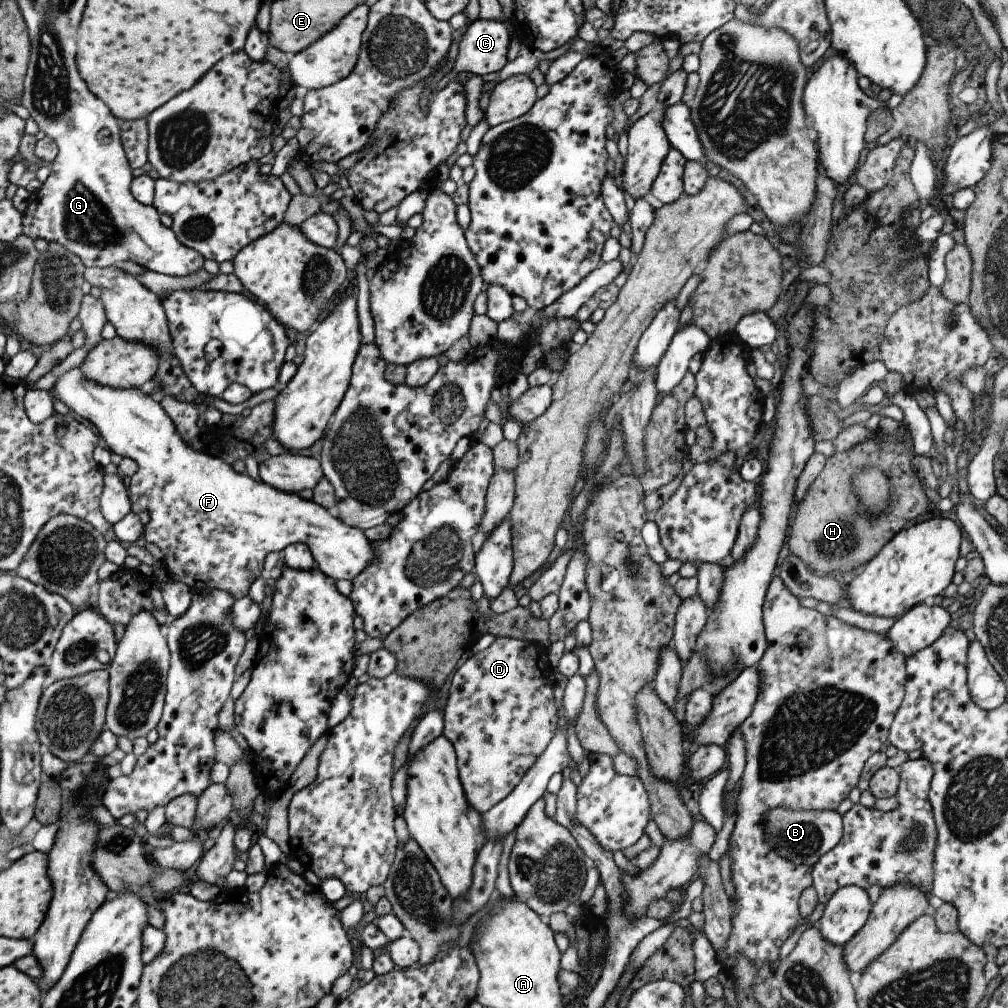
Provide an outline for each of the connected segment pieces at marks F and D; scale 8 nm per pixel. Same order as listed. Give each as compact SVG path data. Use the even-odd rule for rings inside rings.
M77 368L67 370L65 374L61 374L55 384L49 389L49 394L53 394L57 400L60 400L71 412L74 412L79 418L87 420L97 428L97 434L103 439L103 444L110 453L132 459L135 462L137 471L129 478L126 479L126 492L128 493L128 500L130 503L130 512L137 513L140 510L145 510L149 515L149 522L145 524L142 531L143 540L145 543L151 543L159 549L163 555L161 558L162 567L166 570L170 581L175 583L183 583L192 590L207 591L208 589L219 589L221 592L227 592L235 599L241 599L247 595L248 589L253 580L259 576L265 576L262 569L263 559L269 552L283 551L288 545L302 543L309 548L313 561L315 562L316 569L322 574L325 574L333 581L347 580L351 581L355 576L358 576L362 571L365 571L376 558L376 553L371 542L364 536L364 532L360 529L349 527L339 520L331 511L318 506L311 500L303 500L298 495L283 493L273 489L271 486L264 484L262 481L255 482L249 476L234 472L231 466L227 465L216 454L207 454L203 450L189 448L178 436L172 421L169 416L161 409L158 400L151 395L143 394L139 388L137 389L113 389L106 385L99 385L98 383L88 380L83 372Z
M495 637L495 641L482 652L467 658L451 676L447 704L442 712L442 736L451 742L456 757L456 772L466 797L466 802L479 814L483 815L489 808L498 804L519 783L521 776L533 765L539 754L547 747L549 740L556 732L557 709L552 696L554 673L545 656L545 650L531 642L510 637Z

